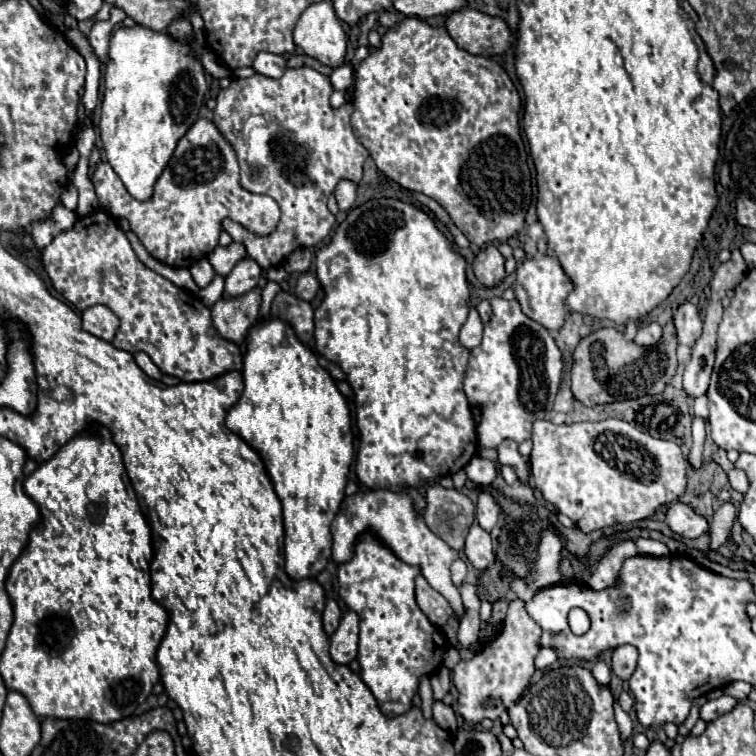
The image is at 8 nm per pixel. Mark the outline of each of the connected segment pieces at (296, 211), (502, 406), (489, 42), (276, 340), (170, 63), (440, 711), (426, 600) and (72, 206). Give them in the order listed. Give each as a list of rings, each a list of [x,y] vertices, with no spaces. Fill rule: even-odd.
[[[287,68],[281,78],[269,78],[263,74],[253,74],[251,78],[245,80],[231,80],[229,88],[221,90],[217,96],[217,106],[213,110],[213,124],[219,128],[219,132],[229,140],[229,144],[237,152],[237,160],[241,166],[241,180],[239,184],[257,194],[269,194],[279,206],[281,206],[281,222],[277,230],[265,238],[259,238],[255,234],[249,234],[243,230],[243,226],[235,222],[223,222],[223,230],[239,244],[245,246],[245,256],[255,260],[263,270],[271,266],[279,266],[295,248],[301,246],[315,246],[319,244],[333,228],[335,216],[327,210],[327,198],[333,194],[335,186],[339,184],[339,178],[351,178],[353,182],[361,180],[363,174],[363,164],[369,158],[367,148],[355,138],[349,118],[353,112],[351,104],[345,104],[341,108],[331,108],[329,96],[333,88],[327,76],[319,74],[313,68]],[[253,114],[263,114],[267,118],[267,126],[257,128],[249,144],[243,142],[243,124],[249,116]]]
[[[493,298],[491,308],[493,308],[493,318],[485,324],[483,342],[471,350],[467,372],[463,378],[463,390],[469,402],[479,404],[483,408],[483,418],[477,428],[481,448],[497,448],[505,438],[511,438],[515,442],[523,442],[531,438],[533,422],[545,418],[547,412],[551,412],[553,408],[553,400],[561,384],[561,368],[563,368],[561,352],[555,340],[539,322],[527,318],[521,312],[517,300],[507,302],[503,298]]]
[[[471,8],[453,12],[447,18],[445,28],[459,48],[479,56],[503,54],[515,40],[511,28],[503,18],[489,16]]]
[[[259,322],[247,336],[247,356],[243,358],[245,390],[241,400],[227,416],[227,428],[243,438],[263,460],[273,490],[283,506],[285,526],[285,572],[291,580],[315,578],[331,558],[331,520],[345,498],[345,482],[353,462],[351,416],[345,398],[337,390],[329,372],[325,372],[315,354],[305,348],[287,322]]]
[[[143,26],[119,28],[111,36],[109,62],[105,66],[105,96],[101,104],[101,142],[107,152],[107,162],[125,184],[127,192],[135,200],[151,200],[153,186],[167,166],[179,138],[193,126],[207,92],[203,66],[199,60],[189,56],[187,44],[171,40],[163,32],[151,32]]]
[[[435,702],[433,704],[433,720],[443,730],[447,730],[449,734],[455,734],[457,732],[457,716],[455,716],[455,712],[453,712],[451,706],[447,706],[443,702]]]
[[[417,576],[417,588],[415,588],[415,594],[417,594],[417,604],[419,608],[423,610],[423,614],[435,624],[435,626],[445,626],[445,622],[449,620],[449,616],[453,614],[449,602],[429,586],[429,582],[423,578],[423,576]]]
[[[69,184],[63,189],[60,196],[61,203],[69,210],[75,211],[78,204],[78,191],[74,185]]]

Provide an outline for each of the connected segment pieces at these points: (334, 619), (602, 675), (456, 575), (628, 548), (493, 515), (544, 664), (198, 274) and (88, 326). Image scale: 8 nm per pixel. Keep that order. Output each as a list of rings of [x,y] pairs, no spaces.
[[[327,600],[325,610],[323,610],[323,628],[325,628],[325,632],[327,632],[329,636],[337,630],[339,620],[341,620],[341,610],[339,610],[337,602],[335,602],[335,600]]]
[[[597,660],[597,664],[593,666],[593,676],[597,680],[599,686],[609,686],[609,680],[611,680],[611,670],[607,668],[607,664],[603,660]]]
[[[457,558],[451,566],[451,574],[453,574],[453,582],[455,586],[459,586],[463,580],[465,580],[465,574],[467,574],[467,564],[463,558]]]
[[[621,540],[609,546],[601,556],[601,560],[597,562],[595,570],[591,572],[591,578],[587,580],[587,584],[595,590],[613,586],[619,580],[619,566],[623,564],[623,558],[635,556],[635,554],[637,554],[637,546],[633,540]]]
[[[481,492],[475,514],[477,514],[477,522],[481,524],[481,528],[491,532],[495,528],[495,524],[497,524],[501,508],[497,506],[497,502],[493,500],[493,496],[489,492]]]
[[[541,648],[539,654],[535,656],[535,670],[545,670],[545,668],[549,668],[549,666],[555,664],[555,662],[557,662],[555,650],[551,650],[551,648]]]
[[[201,258],[199,262],[195,262],[195,264],[189,268],[189,272],[191,272],[191,276],[193,276],[193,280],[195,280],[195,284],[197,284],[199,288],[205,288],[205,286],[213,280],[213,276],[215,276],[213,266],[209,264],[207,258]]]
[[[91,306],[83,314],[83,328],[97,338],[103,338],[111,342],[115,338],[115,332],[119,328],[119,318],[107,308],[107,306]]]

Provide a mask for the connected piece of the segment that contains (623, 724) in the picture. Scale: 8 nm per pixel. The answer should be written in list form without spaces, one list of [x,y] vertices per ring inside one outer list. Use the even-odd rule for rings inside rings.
[[[615,702],[615,718],[617,718],[617,724],[619,724],[619,732],[621,732],[621,742],[625,744],[633,734],[633,726],[631,726],[631,718],[627,712],[621,710],[621,706]]]

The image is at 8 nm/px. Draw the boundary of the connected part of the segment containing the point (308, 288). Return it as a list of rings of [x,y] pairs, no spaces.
[[[301,274],[297,278],[297,284],[295,284],[295,296],[297,298],[311,300],[317,290],[319,290],[319,280],[315,278],[315,274]]]

